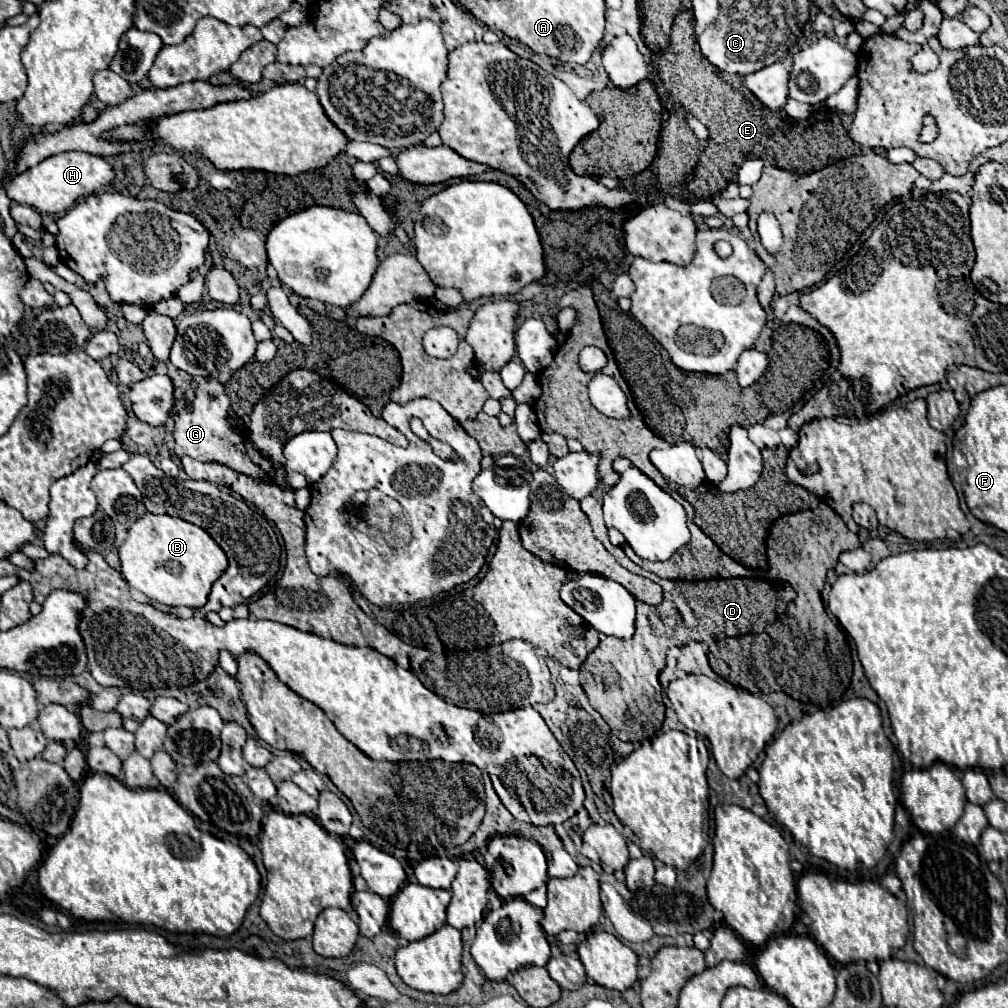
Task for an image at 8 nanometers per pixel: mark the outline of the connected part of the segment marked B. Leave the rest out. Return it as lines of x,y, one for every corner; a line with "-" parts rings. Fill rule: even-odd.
147,512
135,520
127,540
119,548
119,558
127,584
165,606
205,606
213,582
227,570
225,552
203,528
167,514
157,516

